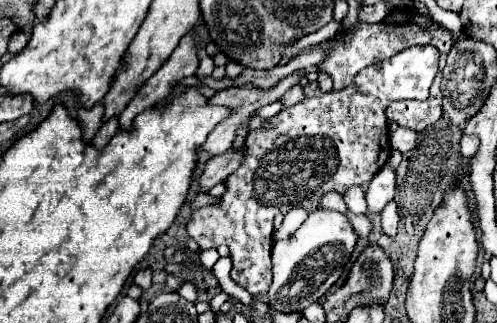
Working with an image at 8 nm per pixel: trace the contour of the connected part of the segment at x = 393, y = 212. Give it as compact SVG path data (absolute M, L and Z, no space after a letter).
M390 201L388 207L382 209L380 217L382 217L382 231L384 231L390 239L394 239L396 227L398 227L398 209L396 209L396 203Z

